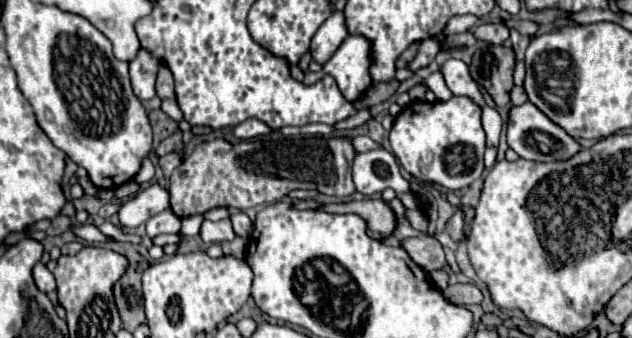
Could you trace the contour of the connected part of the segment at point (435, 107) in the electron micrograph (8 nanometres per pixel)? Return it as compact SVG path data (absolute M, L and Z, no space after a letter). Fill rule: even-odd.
M454 95L448 101L414 101L410 107L404 107L400 115L394 119L394 125L390 129L390 145L402 167L420 181L432 181L440 183L442 187L450 191L464 189L472 185L476 179L480 179L484 171L484 149L486 149L486 135L482 129L482 109L468 97Z

